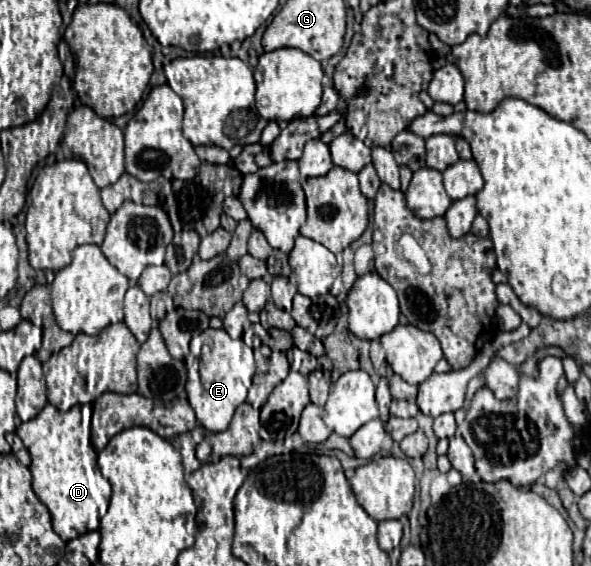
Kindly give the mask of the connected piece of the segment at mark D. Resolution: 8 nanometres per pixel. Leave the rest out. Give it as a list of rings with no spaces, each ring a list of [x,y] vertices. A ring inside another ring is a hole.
[[[91,404],[75,405],[65,413],[53,405],[45,405],[35,419],[19,425],[17,435],[30,453],[33,491],[49,509],[55,533],[63,541],[71,541],[97,531],[101,517],[107,513],[111,485],[101,475],[97,452],[91,445]]]

